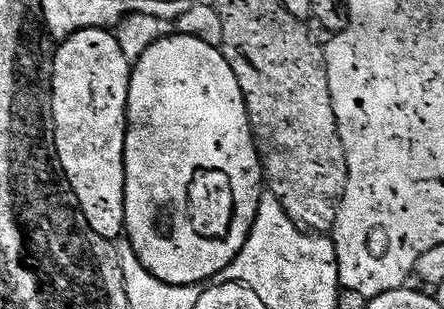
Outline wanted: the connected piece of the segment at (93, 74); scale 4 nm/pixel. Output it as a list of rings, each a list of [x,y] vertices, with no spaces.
[[[90,28],[73,34],[54,49],[53,59],[55,65],[51,71],[51,105],[53,106],[53,122],[55,123],[57,158],[61,162],[61,170],[77,198],[81,214],[85,214],[85,222],[89,222],[89,227],[93,229],[93,234],[101,234],[101,238],[112,242],[118,241],[118,236],[120,239],[124,235],[127,226],[125,222],[125,138],[127,137],[127,99],[131,85],[132,61],[127,60],[124,52],[121,51],[121,46],[117,46],[114,31],[106,28]]]

